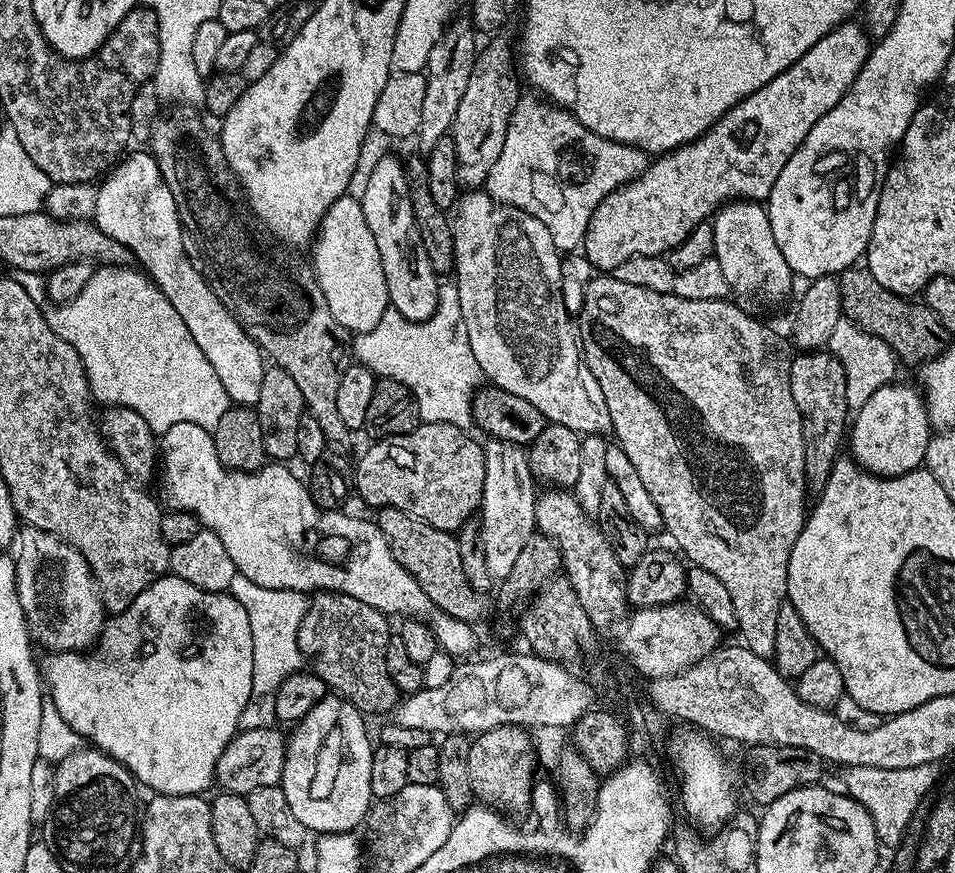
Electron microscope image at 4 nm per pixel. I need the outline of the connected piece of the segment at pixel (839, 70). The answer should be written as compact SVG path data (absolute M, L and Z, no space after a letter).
M853 22L842 23L830 34L826 34L818 42L814 42L814 46L810 46L810 50L806 50L806 54L802 54L802 58L798 58L798 62L794 62L785 72L778 74L778 78L766 82L766 86L754 90L754 94L742 98L742 102L738 102L729 112L722 114L722 118L718 118L718 122L714 122L714 126L710 126L710 130L706 130L702 133L697 140L692 140L688 144L683 144L681 148L676 148L673 152L657 155L655 159L649 163L648 167L645 168L643 174L635 176L629 184L621 184L620 187L614 189L612 193L600 203L598 210L594 210L594 214L590 218L588 229L584 235L582 252L583 255L587 256L588 261L592 263L593 267L596 270L611 270L622 262L626 262L626 258L634 258L634 254L664 256L671 252L674 246L678 246L678 242L682 242L682 238L686 238L686 234L690 234L690 230L694 230L694 226L705 223L717 209L729 203L729 201L767 201L770 190L774 190L774 182L778 182L778 174L782 174L782 166L786 166L786 162L790 162L794 150L798 150L798 146L802 146L806 134L810 134L810 130L814 130L814 122L818 122L818 118L822 118L822 114L826 114L826 110L834 110L834 106L838 106L842 94L846 94L846 90L850 90L854 78L858 78L858 70L862 70L862 66L866 62L870 51L870 37L859 23L852 23Z

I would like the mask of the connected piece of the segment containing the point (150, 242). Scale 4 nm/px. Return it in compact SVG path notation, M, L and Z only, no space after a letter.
M151 151L136 152L124 165L122 164L115 170L109 171L99 181L96 188L94 223L100 227L102 234L110 234L110 238L114 238L114 242L122 242L122 246L126 246L132 251L132 260L141 264L139 267L159 288L160 293L170 302L170 306L174 306L174 310L178 310L178 318L182 318L182 322L186 322L186 330L190 330L194 342L198 342L198 350L202 350L202 354L206 354L206 362L210 362L210 366L214 366L214 374L218 374L218 382L222 382L229 401L236 406L256 405L258 390L266 367L264 353L253 342L248 331L232 317L228 307L216 297L205 273L203 276L192 265L193 261L183 246L186 233L184 225L180 223L174 194L170 194L170 186L166 186L166 182L162 178L162 170L158 170Z

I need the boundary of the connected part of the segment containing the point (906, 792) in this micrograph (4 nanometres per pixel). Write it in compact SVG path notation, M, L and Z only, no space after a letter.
M937 765L909 766L906 769L880 769L878 766L845 767L844 784L847 795L853 796L869 812L874 822L876 839L889 850L895 850L905 843L912 815L920 808L920 803L928 796L928 791L936 784Z

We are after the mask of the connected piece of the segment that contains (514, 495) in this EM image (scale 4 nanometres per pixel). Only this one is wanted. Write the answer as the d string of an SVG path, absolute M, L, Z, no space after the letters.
M488 438L483 441L482 447L486 478L478 513L480 541L486 550L486 566L493 581L503 582L508 579L522 546L526 546L526 538L530 538L533 532L537 531L538 484L528 464L528 453L521 445L511 444L508 440Z

